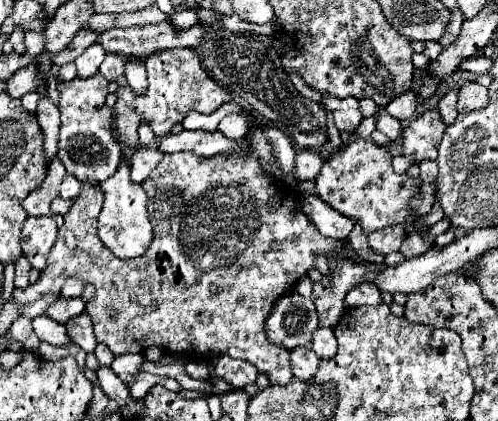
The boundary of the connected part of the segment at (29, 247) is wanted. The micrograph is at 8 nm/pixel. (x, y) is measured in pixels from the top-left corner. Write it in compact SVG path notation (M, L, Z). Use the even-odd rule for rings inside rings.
M28 217L22 227L22 253L38 271L46 267L46 255L56 241L56 229L52 217Z

